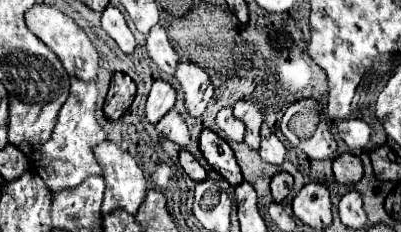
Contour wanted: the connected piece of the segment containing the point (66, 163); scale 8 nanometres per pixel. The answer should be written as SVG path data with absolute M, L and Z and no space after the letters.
M76 77L70 79L70 97L58 113L56 127L52 137L42 147L42 157L38 161L38 175L52 191L62 191L80 185L90 175L102 175L102 167L92 155L92 147L106 141L104 129L96 121L96 95L98 89L94 83L84 83Z

